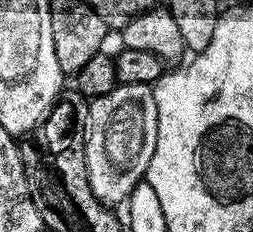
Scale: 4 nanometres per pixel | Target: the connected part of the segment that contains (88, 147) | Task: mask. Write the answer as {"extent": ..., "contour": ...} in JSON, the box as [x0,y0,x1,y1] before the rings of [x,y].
{"extent":[83,83,157,205],"contour":[[[118,83],[109,94],[101,94],[90,101],[83,134],[83,157],[89,186],[102,204],[122,205],[131,197],[132,190],[147,175],[156,146],[157,102],[152,85]]]}

